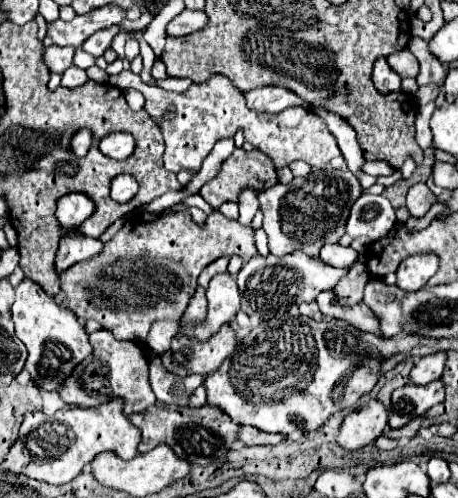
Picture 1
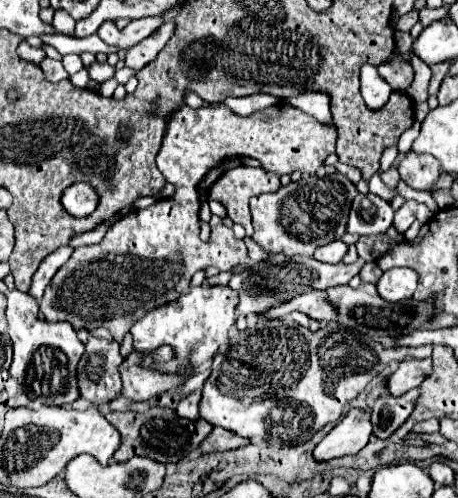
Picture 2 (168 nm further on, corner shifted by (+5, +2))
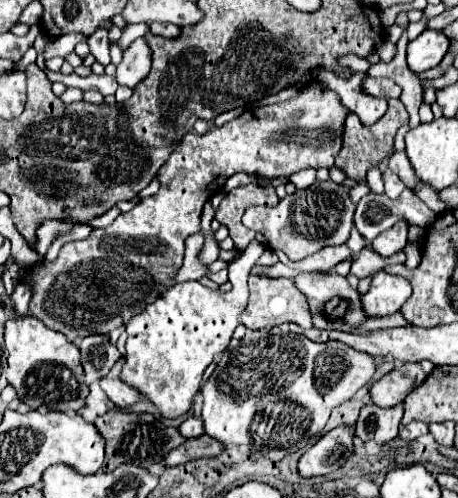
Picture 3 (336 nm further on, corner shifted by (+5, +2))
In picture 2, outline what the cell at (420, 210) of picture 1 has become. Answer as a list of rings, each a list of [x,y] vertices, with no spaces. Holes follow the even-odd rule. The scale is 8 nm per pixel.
[[[413,199],[405,201],[405,205],[395,213],[395,221],[393,221],[395,229],[405,233],[411,227],[411,223],[415,221],[415,211],[417,211],[417,201],[413,201]]]

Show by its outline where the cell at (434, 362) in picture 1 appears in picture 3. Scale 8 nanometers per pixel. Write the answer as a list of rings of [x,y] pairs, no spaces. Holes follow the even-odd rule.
[[[403,363],[399,369],[383,375],[371,389],[371,401],[377,407],[393,407],[405,401],[405,397],[425,381],[425,373],[419,363]]]

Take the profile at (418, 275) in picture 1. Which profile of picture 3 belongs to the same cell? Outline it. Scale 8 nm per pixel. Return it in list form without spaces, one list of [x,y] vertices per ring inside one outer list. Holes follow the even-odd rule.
[[[379,271],[365,295],[361,295],[361,307],[367,317],[385,317],[401,309],[409,299],[411,285],[407,279]]]

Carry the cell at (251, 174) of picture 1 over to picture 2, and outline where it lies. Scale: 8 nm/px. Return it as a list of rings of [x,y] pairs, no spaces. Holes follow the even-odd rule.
[[[237,165],[237,167],[231,167],[229,171],[225,171],[223,175],[219,175],[219,179],[209,187],[207,199],[215,199],[215,201],[223,203],[225,209],[227,209],[227,217],[231,217],[233,223],[241,223],[247,229],[247,235],[253,235],[253,225],[251,225],[251,217],[249,217],[249,199],[253,195],[261,195],[261,193],[267,193],[267,191],[277,191],[279,185],[281,185],[279,177],[261,169],[261,167]]]

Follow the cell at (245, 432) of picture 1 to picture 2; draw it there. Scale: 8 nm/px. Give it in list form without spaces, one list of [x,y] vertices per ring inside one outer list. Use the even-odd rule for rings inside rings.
[[[213,427],[213,431],[209,433],[209,437],[205,439],[205,443],[201,445],[203,453],[211,453],[211,451],[225,451],[225,449],[237,449],[241,445],[247,445],[249,441],[245,441],[243,437],[237,437],[237,433],[229,433],[221,427]]]

